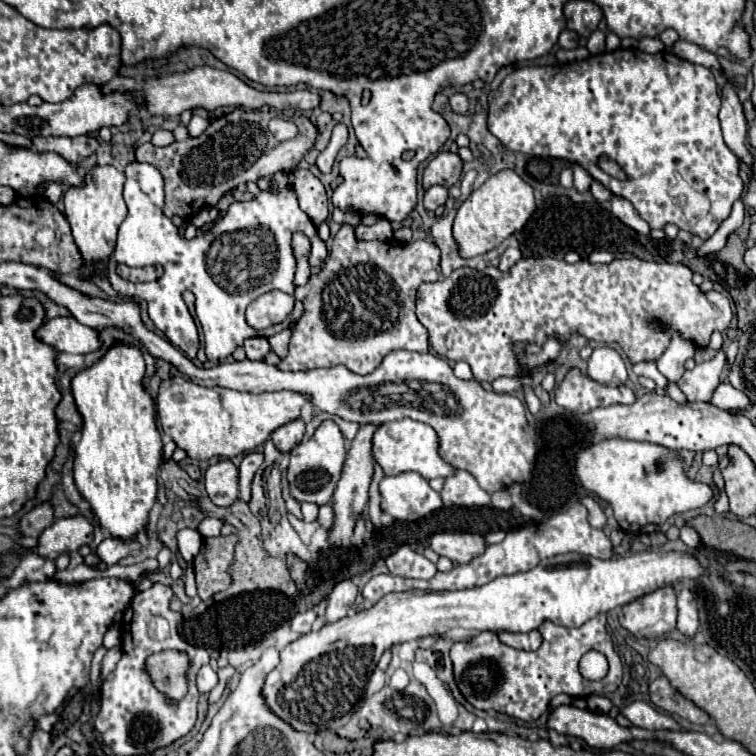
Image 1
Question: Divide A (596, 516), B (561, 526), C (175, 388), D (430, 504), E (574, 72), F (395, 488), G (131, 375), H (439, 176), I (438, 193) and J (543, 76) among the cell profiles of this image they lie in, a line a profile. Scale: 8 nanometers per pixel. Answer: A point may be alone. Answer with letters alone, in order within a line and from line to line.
A
B
C
D F
E J
G
H
I

